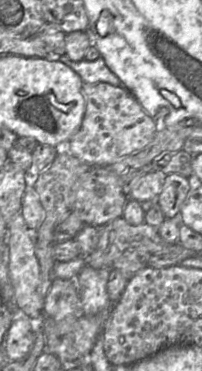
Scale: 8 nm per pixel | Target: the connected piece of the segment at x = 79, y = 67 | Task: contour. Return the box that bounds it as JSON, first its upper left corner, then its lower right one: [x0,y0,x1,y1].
[47,54,124,87]

